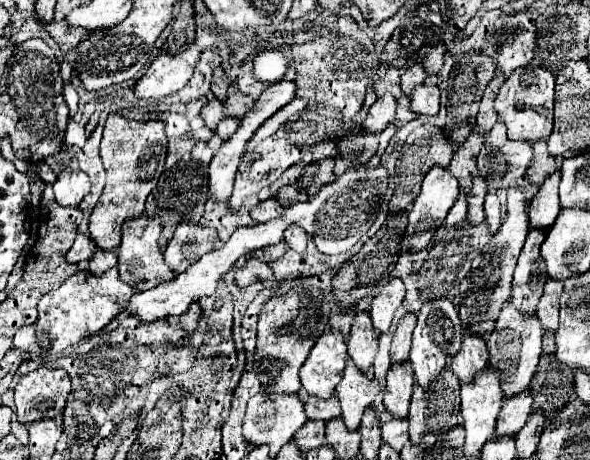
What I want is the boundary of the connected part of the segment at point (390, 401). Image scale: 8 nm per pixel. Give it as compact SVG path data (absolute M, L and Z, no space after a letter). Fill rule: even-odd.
M409 362L393 364L387 372L387 384L385 384L385 398L383 404L395 418L405 418L409 412L409 400L411 400L411 388L413 388L413 368Z

